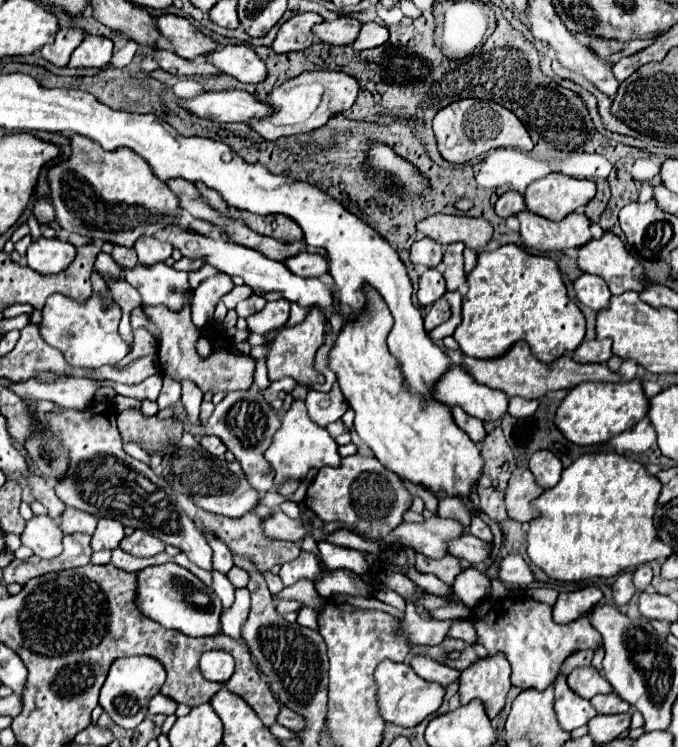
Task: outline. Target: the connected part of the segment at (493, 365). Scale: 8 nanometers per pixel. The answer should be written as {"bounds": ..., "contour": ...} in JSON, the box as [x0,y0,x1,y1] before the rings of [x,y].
{"bounds":[464,341,620,399],"contour":[[[516,341],[508,353],[504,353],[502,357],[494,357],[492,361],[480,361],[474,357],[464,355],[464,369],[480,383],[494,387],[494,389],[502,389],[508,397],[524,397],[524,399],[540,399],[544,397],[548,391],[558,391],[558,389],[572,389],[584,381],[620,381],[620,375],[610,371],[606,363],[590,363],[590,365],[580,365],[576,363],[572,357],[564,355],[560,359],[556,359],[554,363],[546,365],[542,361],[538,361],[532,353],[526,341]]]}

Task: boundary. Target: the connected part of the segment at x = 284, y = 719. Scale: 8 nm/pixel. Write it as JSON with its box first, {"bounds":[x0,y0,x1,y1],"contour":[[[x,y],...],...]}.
{"bounds":[278,707,304,731],"contour":[[[282,707],[280,709],[280,715],[278,715],[278,723],[292,729],[292,731],[300,731],[304,729],[304,717],[300,717],[298,713],[292,713],[292,709],[288,707]]]}

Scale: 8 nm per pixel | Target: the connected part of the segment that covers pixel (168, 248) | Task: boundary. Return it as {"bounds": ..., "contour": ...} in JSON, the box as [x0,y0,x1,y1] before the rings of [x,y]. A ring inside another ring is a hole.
{"bounds":[134,237,172,265],"contour":[[[140,237],[140,241],[136,241],[134,249],[138,253],[138,263],[142,263],[142,265],[166,261],[172,255],[172,245],[166,241],[160,241],[156,237]]]}

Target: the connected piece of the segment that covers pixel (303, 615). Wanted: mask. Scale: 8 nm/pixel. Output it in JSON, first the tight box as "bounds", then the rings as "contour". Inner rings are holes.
{"bounds":[298,607,318,629],"contour":[[[304,607],[302,611],[298,611],[298,623],[310,629],[318,629],[318,611],[314,611],[312,607]]]}

